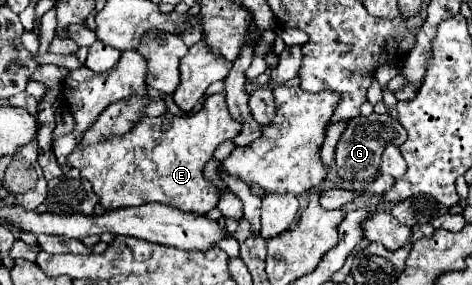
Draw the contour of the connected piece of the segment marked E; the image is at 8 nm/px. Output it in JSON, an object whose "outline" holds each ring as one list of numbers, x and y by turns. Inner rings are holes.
{"outline":[[212,94,206,98,204,102,204,108,196,114,196,116,190,116,190,118,180,118,180,116,172,116,172,114,164,114,164,116,158,116,158,118,142,118,134,124,134,128,122,136,114,136,114,138,108,138,108,140,102,140,98,144,92,144,92,146,76,146,74,152,68,156,68,166,72,168,78,168,82,172,82,176,92,184,94,192,100,196,100,204,106,208,106,210,114,210,114,208,122,208,122,206,142,206,142,204,148,204,148,202,160,202,160,204,168,204,168,206,174,206,174,208,180,208,184,212,196,212,196,214,206,214,208,210,212,210,216,204,218,204,218,188,208,182,204,178,204,166,210,162,214,150,226,142,226,140,232,140,238,132,240,132,242,124,236,122,230,112,228,112,228,106,226,106,226,100,224,100,224,94]]}

